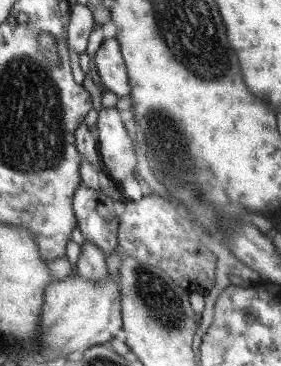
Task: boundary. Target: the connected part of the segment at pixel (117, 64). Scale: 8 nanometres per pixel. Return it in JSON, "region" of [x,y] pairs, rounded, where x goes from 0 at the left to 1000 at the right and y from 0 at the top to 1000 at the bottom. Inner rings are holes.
{"region":[[[374,104],[338,150],[338,178],[367,232],[420,268],[463,260],[456,199],[427,120],[413,104]]]}

